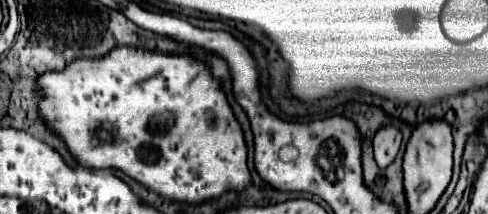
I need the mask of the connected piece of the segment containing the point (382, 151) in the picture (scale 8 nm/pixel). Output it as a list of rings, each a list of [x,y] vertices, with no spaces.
[[[383,127],[377,131],[375,139],[373,139],[373,151],[375,151],[375,161],[381,169],[387,169],[397,151],[401,147],[401,133],[395,127]]]

